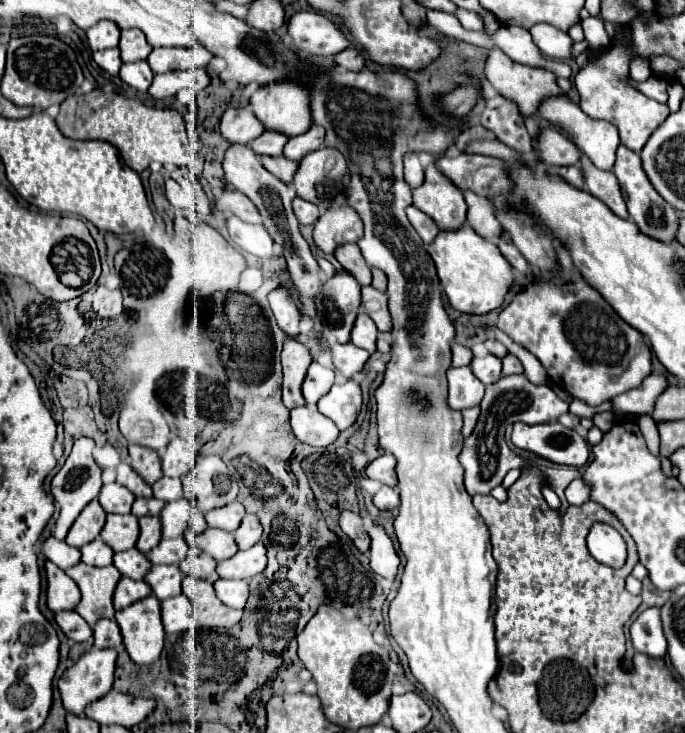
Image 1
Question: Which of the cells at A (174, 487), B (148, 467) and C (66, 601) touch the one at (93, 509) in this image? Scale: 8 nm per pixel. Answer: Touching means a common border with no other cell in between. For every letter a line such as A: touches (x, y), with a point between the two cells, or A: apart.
A: apart
B: apart
C: apart

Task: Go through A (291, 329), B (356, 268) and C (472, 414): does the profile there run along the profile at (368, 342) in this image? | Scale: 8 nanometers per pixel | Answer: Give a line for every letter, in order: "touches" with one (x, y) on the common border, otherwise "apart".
A: apart
B: apart
C: apart

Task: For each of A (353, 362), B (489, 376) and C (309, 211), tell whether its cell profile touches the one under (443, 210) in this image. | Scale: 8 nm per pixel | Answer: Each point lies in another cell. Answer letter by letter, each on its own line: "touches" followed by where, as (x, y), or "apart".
A: apart
B: apart
C: apart

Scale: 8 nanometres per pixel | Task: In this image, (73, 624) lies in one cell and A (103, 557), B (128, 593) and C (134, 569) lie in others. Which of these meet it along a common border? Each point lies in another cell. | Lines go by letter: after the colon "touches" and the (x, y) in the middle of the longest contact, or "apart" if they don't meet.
A: apart
B: apart
C: apart

